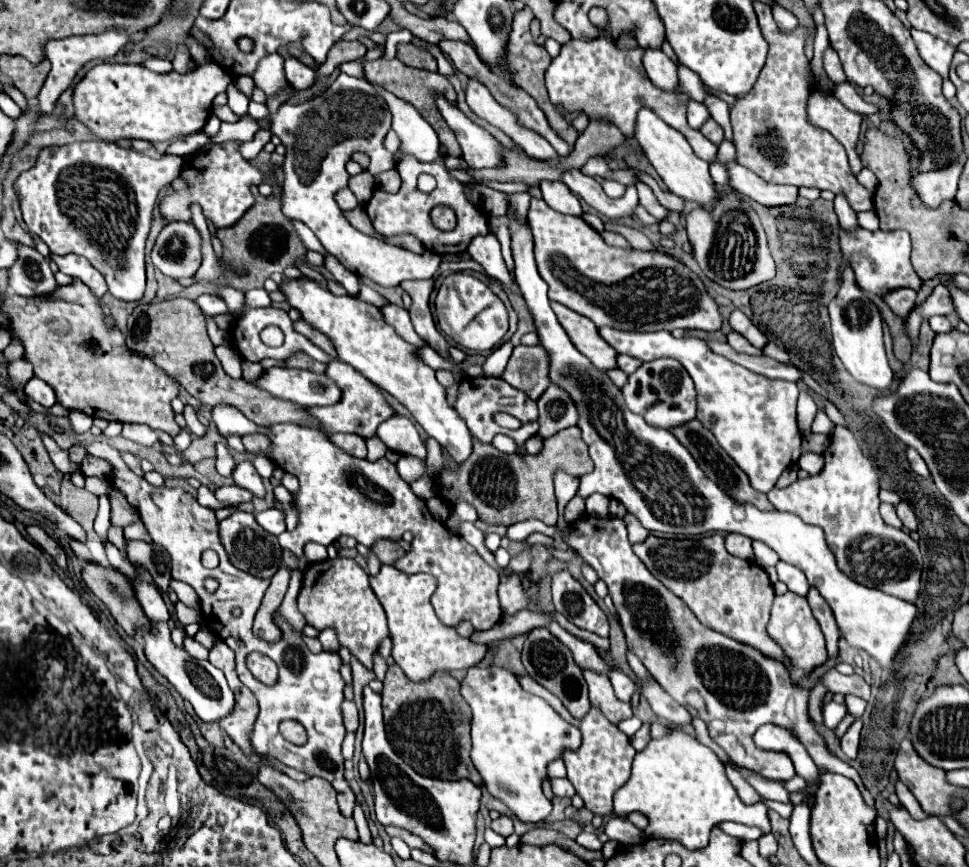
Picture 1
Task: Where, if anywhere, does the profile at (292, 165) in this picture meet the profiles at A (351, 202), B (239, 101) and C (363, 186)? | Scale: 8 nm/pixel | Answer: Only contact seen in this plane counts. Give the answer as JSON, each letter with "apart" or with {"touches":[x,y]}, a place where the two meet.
{"A":{"touches":[337,201]},"B":{"touches":[243,94]},"C":{"touches":[370,173]}}

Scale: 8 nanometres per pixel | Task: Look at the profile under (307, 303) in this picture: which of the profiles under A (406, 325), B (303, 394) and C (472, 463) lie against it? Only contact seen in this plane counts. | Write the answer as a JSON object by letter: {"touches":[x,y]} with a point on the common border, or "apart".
{"A":{"touches":[396,332]},"B":"apart","C":{"touches":[461,461]}}

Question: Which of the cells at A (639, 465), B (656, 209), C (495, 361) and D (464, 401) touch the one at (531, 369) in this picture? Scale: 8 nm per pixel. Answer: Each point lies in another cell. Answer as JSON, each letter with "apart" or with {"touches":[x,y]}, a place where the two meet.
{"A":{"touches":[549,360]},"B":"apart","C":{"touches":[507,362]},"D":{"touches":[518,388]}}

